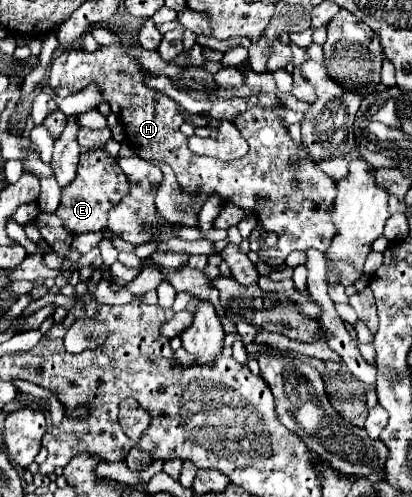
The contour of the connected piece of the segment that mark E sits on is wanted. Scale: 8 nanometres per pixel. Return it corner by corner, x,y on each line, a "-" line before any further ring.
92,149
80,155
74,181
62,187
62,199
56,215
62,219
64,229
72,235
102,231
108,221
108,211
114,209
124,199
124,195
128,195
128,179
118,167
118,157
112,157
104,149

